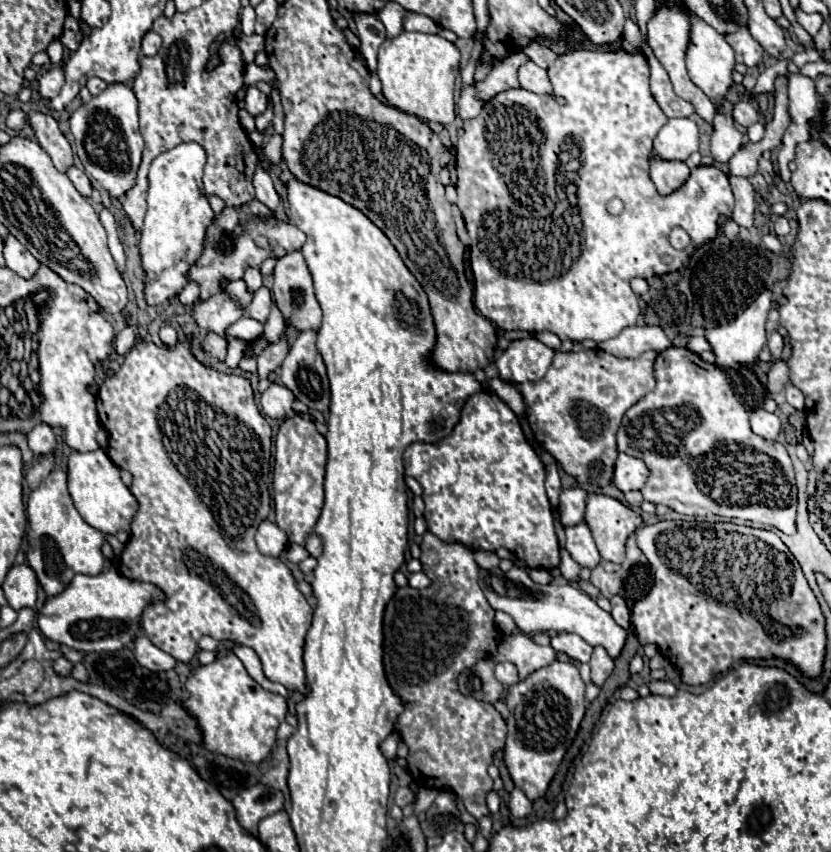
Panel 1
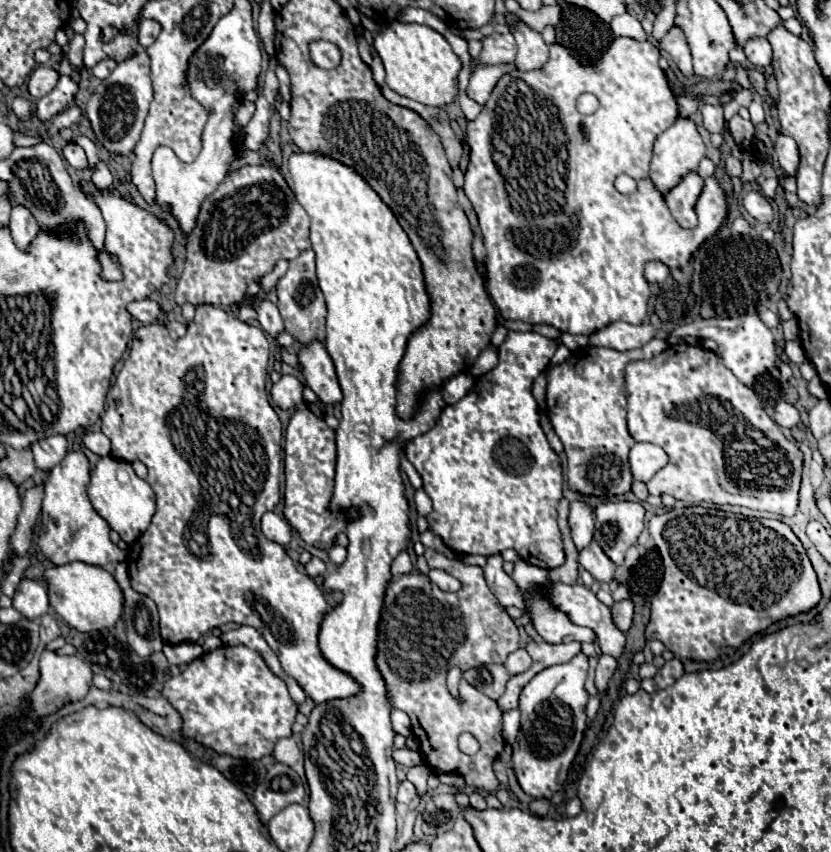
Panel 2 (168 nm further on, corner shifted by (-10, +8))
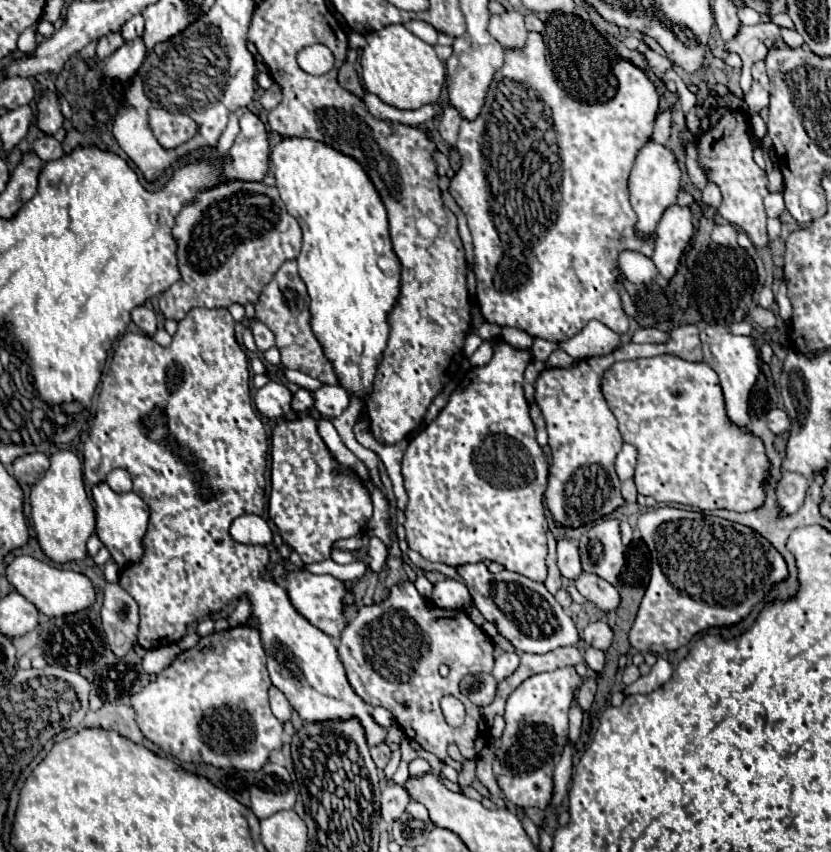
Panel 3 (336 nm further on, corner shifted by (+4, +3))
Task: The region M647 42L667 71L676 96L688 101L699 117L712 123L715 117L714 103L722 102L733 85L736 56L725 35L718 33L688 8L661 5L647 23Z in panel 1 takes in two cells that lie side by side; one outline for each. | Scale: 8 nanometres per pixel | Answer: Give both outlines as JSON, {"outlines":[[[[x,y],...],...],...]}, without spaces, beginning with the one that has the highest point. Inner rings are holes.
{"outlines":[[[[658,6],[654,16],[647,23],[647,42],[654,52],[658,62],[667,71],[672,83],[674,93],[684,101],[688,101],[694,106],[695,113],[704,118],[707,122],[712,123],[715,117],[715,107],[711,99],[701,91],[688,76],[686,69],[685,57],[689,45],[690,21],[689,14],[686,14],[685,7],[677,6]]],[[[685,8],[685,11],[686,14],[689,14],[690,21],[689,45],[685,57],[688,76],[690,76],[692,83],[711,99],[712,103],[722,102],[726,92],[733,85],[732,74],[736,62],[735,51],[726,42],[725,35],[718,33],[714,27],[703,21],[693,11],[689,11],[688,8]]]]}

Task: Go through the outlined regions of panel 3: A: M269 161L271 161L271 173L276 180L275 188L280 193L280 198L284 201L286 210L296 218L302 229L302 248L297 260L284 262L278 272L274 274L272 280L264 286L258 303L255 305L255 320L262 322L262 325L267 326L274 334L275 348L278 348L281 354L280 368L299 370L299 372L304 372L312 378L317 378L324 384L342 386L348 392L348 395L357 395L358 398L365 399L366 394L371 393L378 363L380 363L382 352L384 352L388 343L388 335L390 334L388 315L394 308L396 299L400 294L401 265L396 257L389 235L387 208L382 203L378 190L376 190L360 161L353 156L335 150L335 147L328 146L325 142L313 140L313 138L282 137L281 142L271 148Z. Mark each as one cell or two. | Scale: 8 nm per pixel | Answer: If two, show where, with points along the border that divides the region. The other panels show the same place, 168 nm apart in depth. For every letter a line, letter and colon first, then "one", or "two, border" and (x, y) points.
A: two, border (295, 261), (298, 275), (309, 297), (310, 327), (331, 363), (339, 385)

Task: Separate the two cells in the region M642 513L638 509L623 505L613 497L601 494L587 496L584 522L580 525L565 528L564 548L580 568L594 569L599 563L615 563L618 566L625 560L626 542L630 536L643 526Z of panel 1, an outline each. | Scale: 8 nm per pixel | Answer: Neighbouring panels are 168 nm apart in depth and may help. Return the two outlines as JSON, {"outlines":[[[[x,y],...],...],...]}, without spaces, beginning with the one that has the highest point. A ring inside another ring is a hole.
{"outlines":[[[[597,493],[587,496],[584,522],[589,525],[592,538],[604,564],[610,561],[610,563],[615,563],[614,566],[618,566],[625,560],[627,539],[644,525],[645,520],[642,521],[642,517],[645,518],[638,509],[623,505],[613,497]]],[[[586,522],[565,528],[564,548],[570,557],[580,565],[580,568],[594,569],[602,563],[598,548],[596,548],[592,532]]]]}

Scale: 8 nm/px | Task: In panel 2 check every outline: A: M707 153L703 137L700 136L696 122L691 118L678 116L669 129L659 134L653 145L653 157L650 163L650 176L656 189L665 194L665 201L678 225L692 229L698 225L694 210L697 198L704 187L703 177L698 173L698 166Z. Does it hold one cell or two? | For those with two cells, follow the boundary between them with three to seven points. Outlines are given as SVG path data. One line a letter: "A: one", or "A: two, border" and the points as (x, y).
A: two, border (696, 170), (688, 171), (665, 194)

